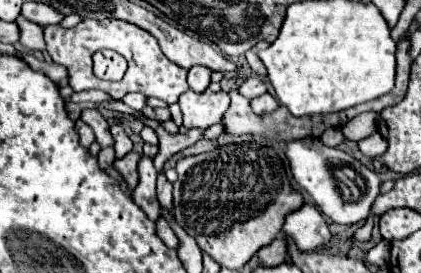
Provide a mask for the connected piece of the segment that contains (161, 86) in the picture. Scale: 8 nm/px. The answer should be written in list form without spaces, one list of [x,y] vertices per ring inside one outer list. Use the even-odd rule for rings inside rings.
[[[82,19],[76,27],[70,27],[70,29],[64,29],[60,25],[48,25],[44,29],[44,41],[52,61],[68,69],[68,85],[74,91],[100,89],[116,101],[120,101],[126,93],[140,91],[146,97],[158,97],[158,99],[164,99],[166,103],[176,103],[178,97],[188,89],[186,71],[166,59],[166,55],[160,51],[158,41],[148,31],[128,21]],[[100,49],[112,49],[124,55],[124,59],[128,61],[128,71],[118,83],[100,83],[98,77],[92,73],[92,55]]]

